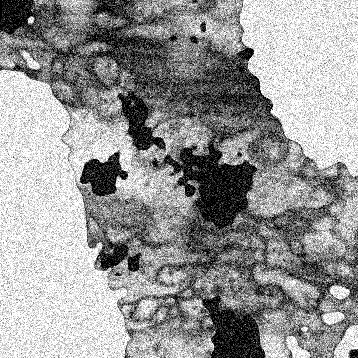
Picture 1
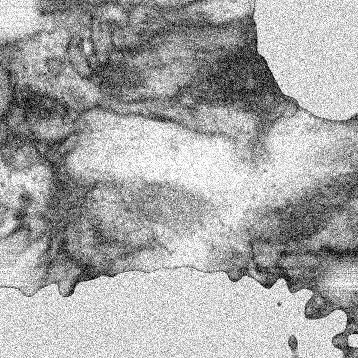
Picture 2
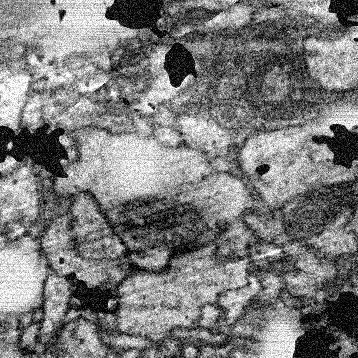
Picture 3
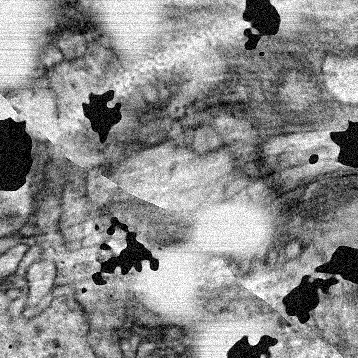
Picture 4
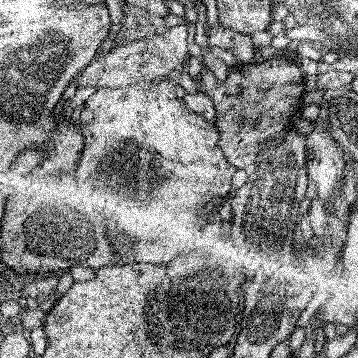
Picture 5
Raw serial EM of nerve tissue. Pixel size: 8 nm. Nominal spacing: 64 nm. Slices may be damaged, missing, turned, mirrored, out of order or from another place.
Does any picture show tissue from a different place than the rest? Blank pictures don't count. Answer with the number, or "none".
5

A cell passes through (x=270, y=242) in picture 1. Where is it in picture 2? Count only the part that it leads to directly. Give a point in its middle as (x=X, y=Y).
(x=267, y=257)

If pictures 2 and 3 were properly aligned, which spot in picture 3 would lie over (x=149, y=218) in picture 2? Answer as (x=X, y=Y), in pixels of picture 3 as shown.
(x=120, y=233)

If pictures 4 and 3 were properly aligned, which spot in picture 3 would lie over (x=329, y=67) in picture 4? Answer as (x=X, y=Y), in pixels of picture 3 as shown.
(x=313, y=45)

